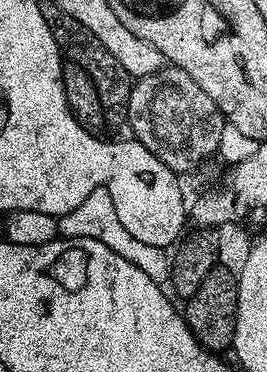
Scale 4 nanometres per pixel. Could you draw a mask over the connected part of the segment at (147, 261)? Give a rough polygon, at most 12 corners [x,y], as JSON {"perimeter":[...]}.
{"perimeter":[[105,187],[59,216],[65,239],[93,239],[158,284],[169,252],[126,226]]}

